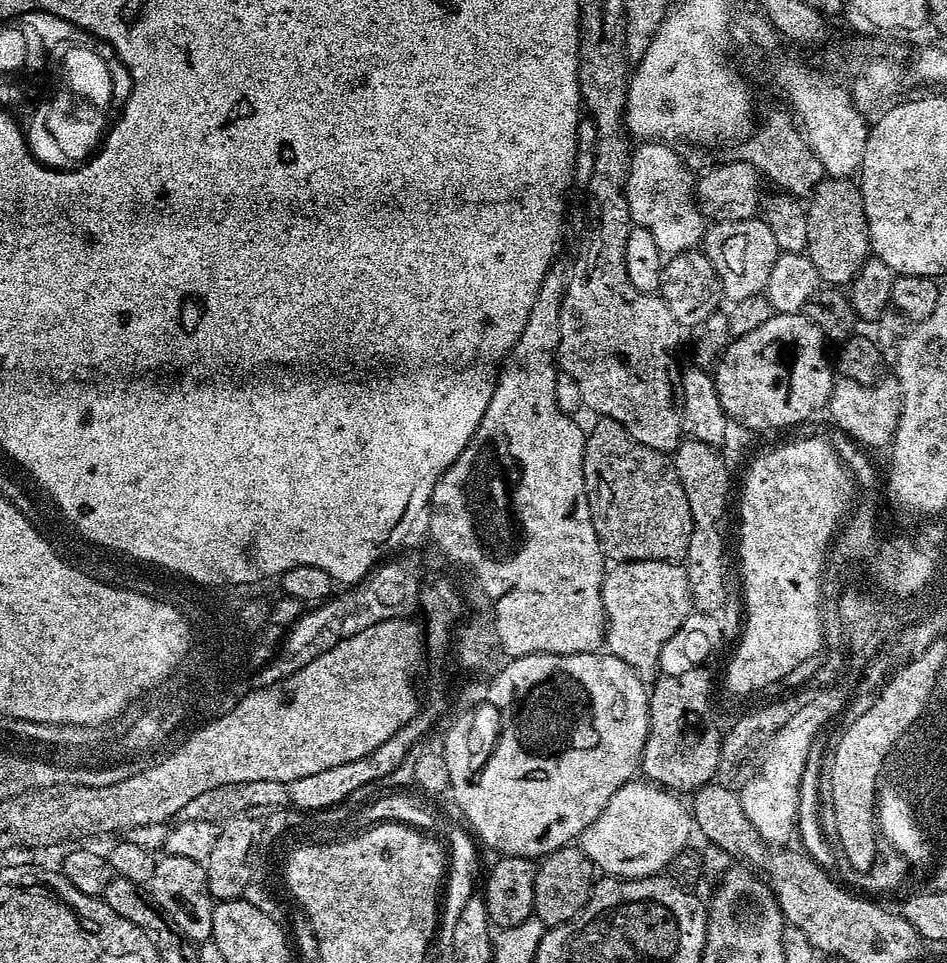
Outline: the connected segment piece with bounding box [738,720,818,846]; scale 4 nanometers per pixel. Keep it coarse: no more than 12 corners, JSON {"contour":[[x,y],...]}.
{"contour":[[796,720],[771,741],[740,804],[765,845],[797,835],[803,770],[818,738]]}

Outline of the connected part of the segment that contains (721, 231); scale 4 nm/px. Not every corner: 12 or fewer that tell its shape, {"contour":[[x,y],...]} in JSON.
{"contour":[[762,218],[713,223],[723,299],[763,293],[782,249]]}

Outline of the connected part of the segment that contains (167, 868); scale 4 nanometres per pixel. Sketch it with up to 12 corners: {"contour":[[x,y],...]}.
{"contour":[[201,861],[154,866],[156,907],[185,941],[212,939],[214,901]]}

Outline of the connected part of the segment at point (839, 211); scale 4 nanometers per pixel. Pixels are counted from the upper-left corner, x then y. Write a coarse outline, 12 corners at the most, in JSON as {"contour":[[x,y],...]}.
{"contour":[[855,179],[807,197],[806,251],[828,286],[847,286],[870,256]]}

